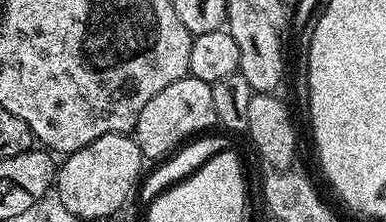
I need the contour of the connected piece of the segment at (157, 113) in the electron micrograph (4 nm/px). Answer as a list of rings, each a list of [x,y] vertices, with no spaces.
[[[190,74],[181,77],[170,86],[165,86],[158,94],[149,98],[145,110],[137,118],[133,135],[141,150],[144,161],[159,160],[179,148],[190,136],[198,132],[207,132],[218,125],[217,109],[213,106],[213,90],[211,85],[201,82],[201,78]]]

